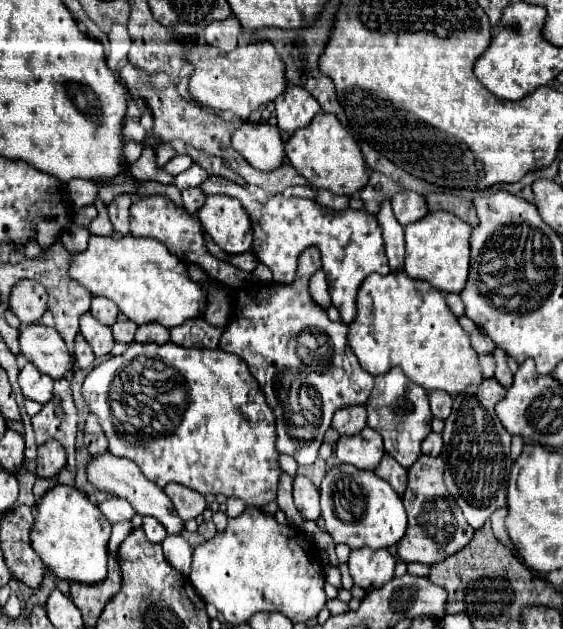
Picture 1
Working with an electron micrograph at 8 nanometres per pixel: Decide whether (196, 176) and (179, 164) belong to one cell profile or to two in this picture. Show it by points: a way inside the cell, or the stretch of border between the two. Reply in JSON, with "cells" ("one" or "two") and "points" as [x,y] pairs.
{"cells":"two","points":[[175,175],[179,175],[183,172],[186,172],[189,168],[191,168],[191,166],[194,163]]}

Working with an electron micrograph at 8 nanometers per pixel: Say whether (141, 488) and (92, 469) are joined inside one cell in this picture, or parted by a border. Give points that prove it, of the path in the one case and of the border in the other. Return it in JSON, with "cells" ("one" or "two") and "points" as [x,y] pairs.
{"cells":"one","points":[[125,476]]}

